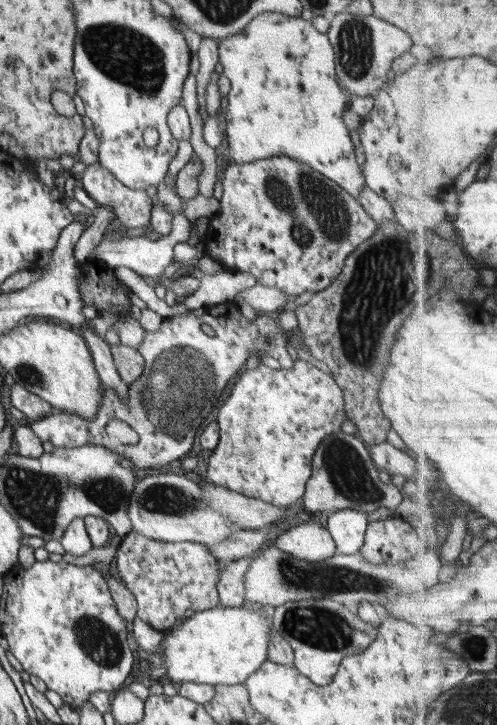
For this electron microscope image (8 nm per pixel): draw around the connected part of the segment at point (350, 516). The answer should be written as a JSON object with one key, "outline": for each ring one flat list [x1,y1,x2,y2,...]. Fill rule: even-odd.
{"outline":[[340,509,330,513,326,528,341,554,358,553,363,545,368,528,369,513,354,509]]}

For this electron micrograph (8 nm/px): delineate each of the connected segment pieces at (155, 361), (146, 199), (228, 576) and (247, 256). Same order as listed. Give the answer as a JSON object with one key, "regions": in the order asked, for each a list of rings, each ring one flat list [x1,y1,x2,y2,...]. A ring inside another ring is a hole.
{"regions":[[[234,301,220,303,207,308,203,316,194,316,188,312,175,318,163,321,157,332,146,332,142,345,137,352,144,357,146,362,145,374,136,379,129,386,129,398,121,400,113,388,103,386,103,402,95,418,82,418,73,412,54,411,42,420,33,423,30,427,36,437,43,442,51,442,54,447,79,448,85,445,104,446,123,458,135,464,134,470,141,472,145,468,163,467,165,470,169,462,182,458,192,449,194,440,198,438,198,428,206,422,207,415,226,398,226,390,230,390,230,382,234,382,241,370,245,369,247,358,252,355,261,359,263,356,272,356,280,363,282,369,294,367,294,360,288,353,288,345,293,343,291,333,280,328,278,319,282,312,270,312,256,320,247,320,242,316,238,305],[110,420,122,420,131,426,140,436,138,444,121,444,116,439,110,438,106,433,106,426]],[[100,163,86,167,78,183,99,204,114,208,116,223,122,228,144,228,150,225,154,198,145,189,124,186]],[[240,558,228,562,221,570,218,589,222,607,240,607,245,602,244,580,253,558]],[[272,157,254,162,232,163,229,164,225,171,225,178,222,178,223,189,218,192,221,207,216,214,209,217,207,231,201,241,204,247,204,257,213,258,226,269,252,274,256,278,258,285,266,285,267,287,281,290,288,296,296,298,300,294,304,294,304,292,318,292,328,288,342,272,347,256,354,252,360,244,372,238,378,227,377,222,365,211,365,208,355,197,348,194,337,182,331,181,327,176,316,172,311,166,303,162,298,162,288,157]]]}

